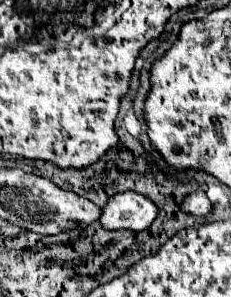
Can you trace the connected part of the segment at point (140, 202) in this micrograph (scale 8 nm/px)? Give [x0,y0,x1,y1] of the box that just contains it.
[98,191,158,231]

